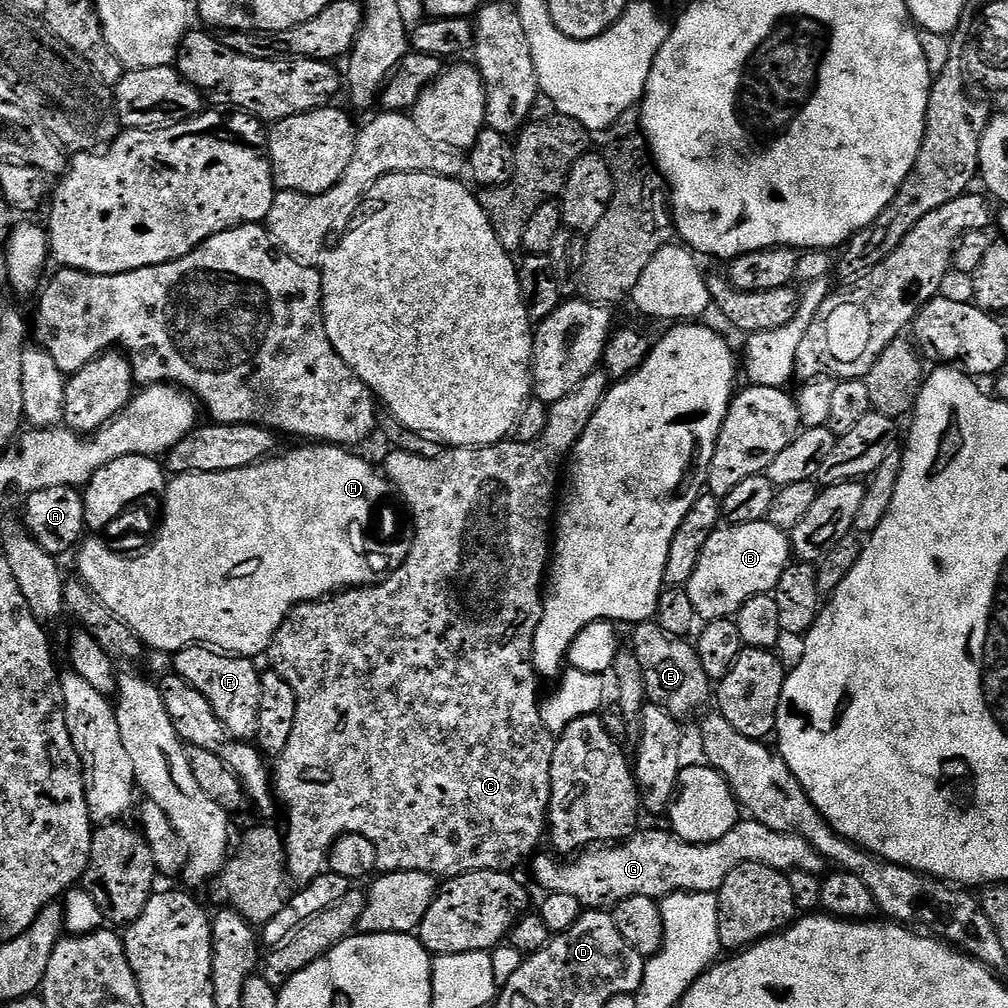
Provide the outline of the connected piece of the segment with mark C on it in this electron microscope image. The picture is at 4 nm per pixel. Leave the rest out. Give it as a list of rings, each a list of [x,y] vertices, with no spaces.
[[[591,372],[575,392],[549,407],[548,428],[542,438],[534,442],[517,444],[515,439],[509,438],[488,448],[449,447],[438,458],[418,458],[418,454],[389,451],[382,471],[411,515],[414,535],[410,554],[379,584],[349,588],[335,596],[300,604],[284,619],[278,634],[274,634],[266,654],[272,659],[272,671],[290,682],[290,690],[294,690],[298,702],[290,742],[275,761],[276,768],[274,764],[274,796],[279,807],[280,804],[284,807],[282,835],[288,875],[295,883],[297,880],[297,885],[308,884],[327,869],[328,851],[336,839],[345,834],[362,834],[362,838],[374,842],[378,854],[376,867],[381,873],[425,872],[437,878],[451,878],[467,872],[512,870],[515,864],[524,859],[525,863],[539,849],[536,847],[540,839],[546,836],[551,763],[557,737],[542,722],[542,696],[536,693],[538,673],[532,664],[532,643],[544,613],[542,589],[550,567],[550,533],[554,528],[552,499],[558,496],[556,468],[565,467],[609,387],[607,372]]]

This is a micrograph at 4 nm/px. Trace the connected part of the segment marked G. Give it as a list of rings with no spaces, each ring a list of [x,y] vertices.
[[[751,818],[741,819],[740,823],[734,826],[734,830],[730,830],[730,834],[726,834],[726,838],[718,838],[718,842],[710,842],[709,844],[688,844],[668,830],[665,832],[640,830],[627,840],[613,843],[611,846],[600,846],[595,850],[585,851],[575,858],[557,858],[552,854],[549,854],[550,856],[540,855],[533,855],[530,865],[532,864],[532,876],[544,887],[543,891],[545,893],[574,894],[574,898],[578,898],[580,905],[588,910],[611,910],[626,898],[634,898],[635,896],[645,896],[659,902],[665,896],[675,892],[716,894],[719,893],[722,882],[726,882],[730,870],[743,864],[770,866],[785,874],[790,872],[820,874],[826,868],[824,856],[818,854],[818,850],[814,850],[814,846],[810,846],[810,842],[806,842],[801,836],[794,836],[789,832],[770,830],[770,826],[762,826],[757,820]]]

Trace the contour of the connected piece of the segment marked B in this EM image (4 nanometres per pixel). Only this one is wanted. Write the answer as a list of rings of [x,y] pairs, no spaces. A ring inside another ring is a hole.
[[[767,520],[717,528],[714,534],[710,534],[710,542],[706,542],[706,546],[702,549],[702,558],[698,558],[698,567],[694,569],[694,574],[686,585],[690,602],[694,602],[697,617],[704,622],[727,620],[735,617],[740,607],[750,598],[775,593],[778,578],[782,578],[793,556],[789,533],[778,530],[778,526],[769,524]]]

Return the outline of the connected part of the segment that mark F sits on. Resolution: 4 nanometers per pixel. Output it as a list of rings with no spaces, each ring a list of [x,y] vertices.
[[[193,646],[175,653],[171,660],[171,671],[194,686],[194,690],[210,702],[218,722],[222,722],[231,739],[255,741],[258,734],[258,702],[262,702],[262,674],[254,670],[249,657],[233,656],[207,646]]]

